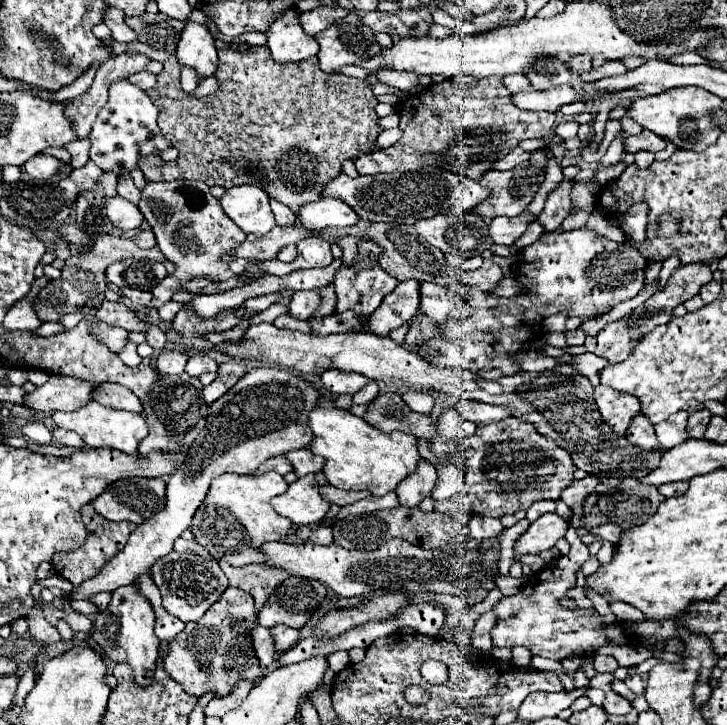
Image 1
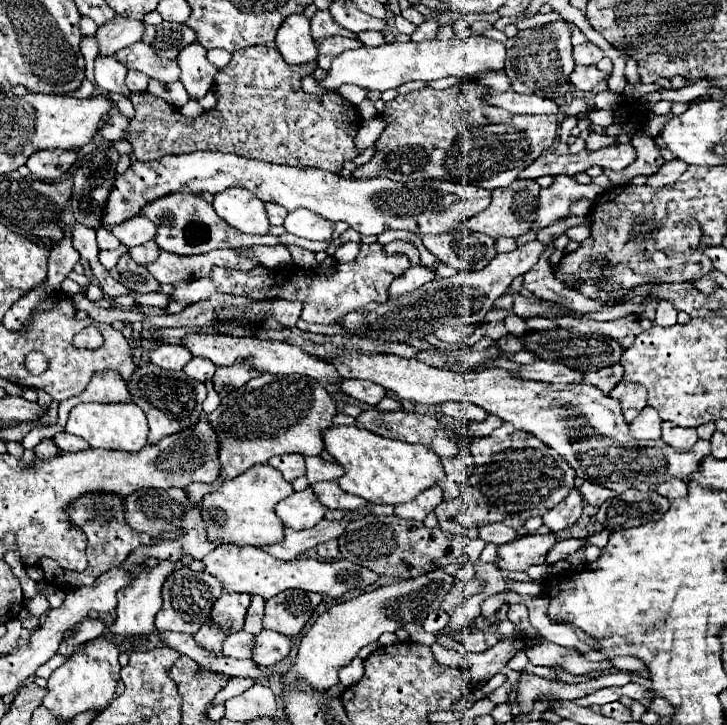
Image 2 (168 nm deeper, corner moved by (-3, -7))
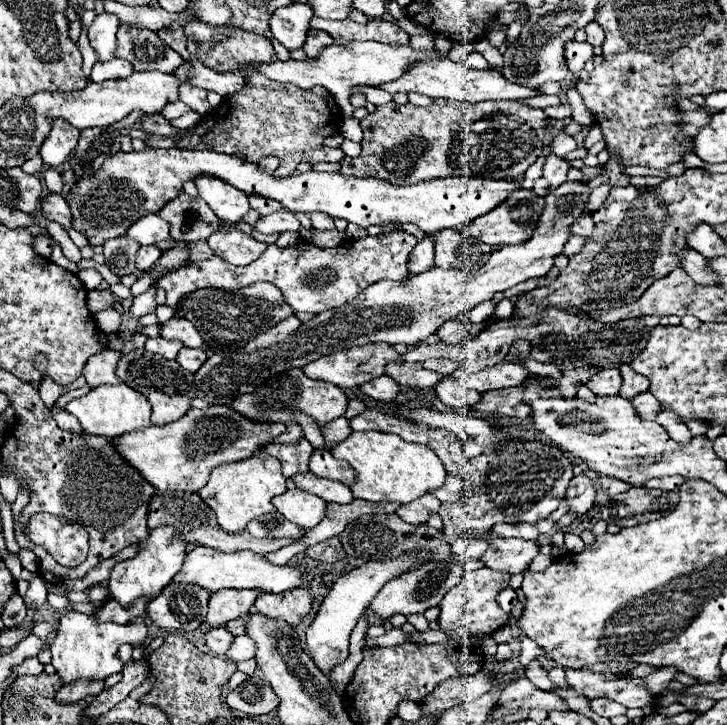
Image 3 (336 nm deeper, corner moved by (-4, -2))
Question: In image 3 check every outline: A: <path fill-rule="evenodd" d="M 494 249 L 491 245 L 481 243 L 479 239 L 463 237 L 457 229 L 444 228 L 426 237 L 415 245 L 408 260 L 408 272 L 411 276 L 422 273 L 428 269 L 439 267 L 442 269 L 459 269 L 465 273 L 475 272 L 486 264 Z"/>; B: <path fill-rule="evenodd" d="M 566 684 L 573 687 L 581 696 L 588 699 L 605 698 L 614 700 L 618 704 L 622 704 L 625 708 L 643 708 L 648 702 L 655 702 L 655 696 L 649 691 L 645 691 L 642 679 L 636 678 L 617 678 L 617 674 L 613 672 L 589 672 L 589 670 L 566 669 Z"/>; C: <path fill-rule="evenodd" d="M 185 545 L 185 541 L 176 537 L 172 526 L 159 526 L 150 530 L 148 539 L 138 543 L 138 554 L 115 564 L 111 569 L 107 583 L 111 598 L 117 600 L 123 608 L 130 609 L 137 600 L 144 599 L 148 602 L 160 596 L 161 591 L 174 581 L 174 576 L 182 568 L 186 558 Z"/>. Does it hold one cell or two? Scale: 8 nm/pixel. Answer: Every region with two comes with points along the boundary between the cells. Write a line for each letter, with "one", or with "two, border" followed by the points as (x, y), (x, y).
A: two, border (434, 235), (433, 263), (435, 266)
B: one
C: one

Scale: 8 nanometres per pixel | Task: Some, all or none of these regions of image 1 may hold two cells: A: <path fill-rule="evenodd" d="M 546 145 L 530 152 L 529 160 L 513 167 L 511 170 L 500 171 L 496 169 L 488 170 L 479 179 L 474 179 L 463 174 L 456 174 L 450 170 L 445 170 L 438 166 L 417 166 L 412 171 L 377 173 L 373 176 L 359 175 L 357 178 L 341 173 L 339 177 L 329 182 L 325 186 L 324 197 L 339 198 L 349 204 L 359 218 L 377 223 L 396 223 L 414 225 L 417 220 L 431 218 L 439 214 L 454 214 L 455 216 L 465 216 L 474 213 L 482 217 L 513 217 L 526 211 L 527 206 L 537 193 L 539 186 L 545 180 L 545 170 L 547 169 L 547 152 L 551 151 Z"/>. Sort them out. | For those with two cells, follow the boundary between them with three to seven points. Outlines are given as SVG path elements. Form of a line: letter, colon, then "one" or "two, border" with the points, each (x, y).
A: two, border (479, 179), (479, 182), (485, 185), (490, 190), (490, 193), (472, 212)

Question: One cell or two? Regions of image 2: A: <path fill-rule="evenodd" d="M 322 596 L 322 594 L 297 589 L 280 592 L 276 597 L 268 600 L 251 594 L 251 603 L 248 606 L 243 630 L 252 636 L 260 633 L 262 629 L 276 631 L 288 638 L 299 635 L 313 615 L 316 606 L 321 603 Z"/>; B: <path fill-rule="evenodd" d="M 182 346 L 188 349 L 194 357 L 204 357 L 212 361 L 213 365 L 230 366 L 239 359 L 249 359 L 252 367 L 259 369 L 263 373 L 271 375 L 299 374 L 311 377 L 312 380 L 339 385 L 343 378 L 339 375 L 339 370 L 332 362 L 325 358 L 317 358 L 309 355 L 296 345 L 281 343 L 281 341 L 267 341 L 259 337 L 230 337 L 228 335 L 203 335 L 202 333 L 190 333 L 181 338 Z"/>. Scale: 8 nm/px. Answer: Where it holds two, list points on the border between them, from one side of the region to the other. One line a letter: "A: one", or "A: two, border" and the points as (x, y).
A: two, border (265, 600), (262, 615), (263, 628)
B: one

